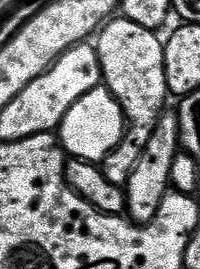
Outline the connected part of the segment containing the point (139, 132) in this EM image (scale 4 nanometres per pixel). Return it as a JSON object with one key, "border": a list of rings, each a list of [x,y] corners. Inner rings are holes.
{"border":[[[113,18],[100,29],[95,47],[101,62],[104,87],[109,88],[111,94],[115,94],[115,98],[123,106],[127,121],[127,131],[121,139],[121,145],[103,164],[106,173],[117,178],[120,177],[121,168],[122,172],[128,169],[131,161],[136,162],[143,154],[155,130],[157,119],[166,111],[165,100],[170,99],[170,94],[165,73],[165,46],[156,31],[144,29],[143,26],[124,18]]]}

